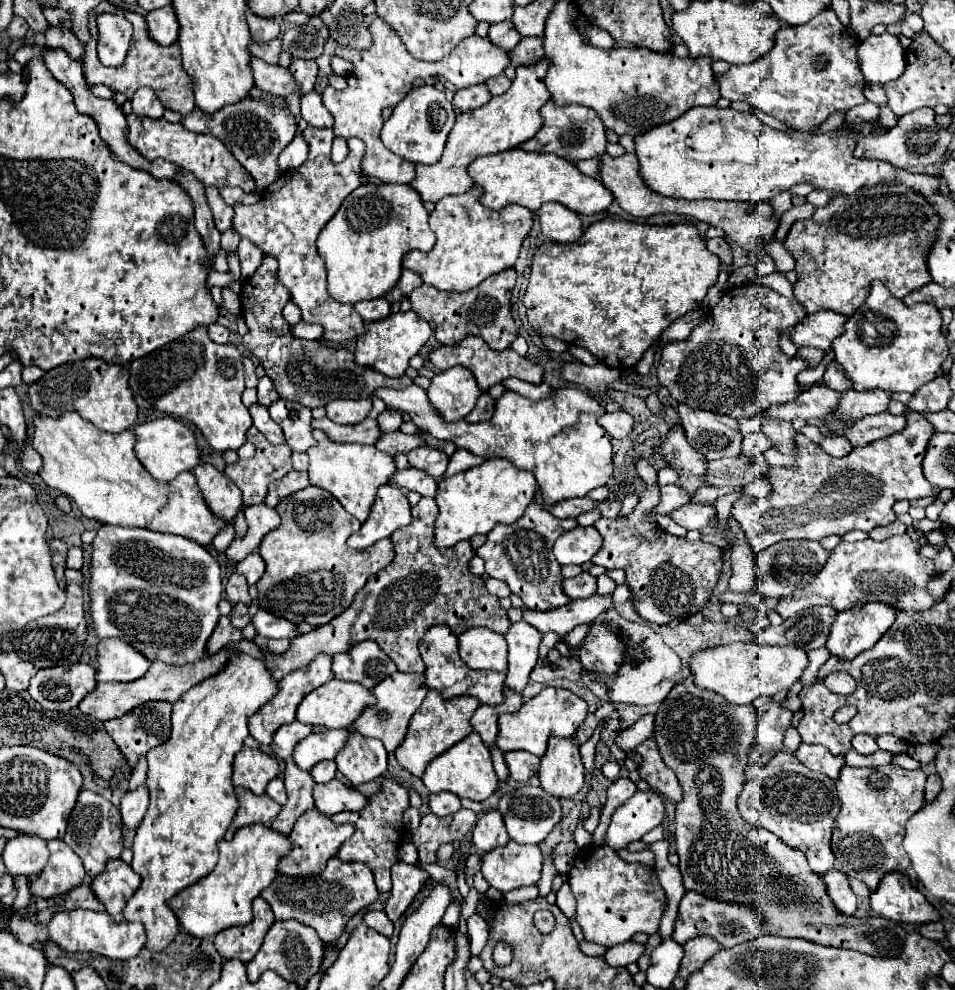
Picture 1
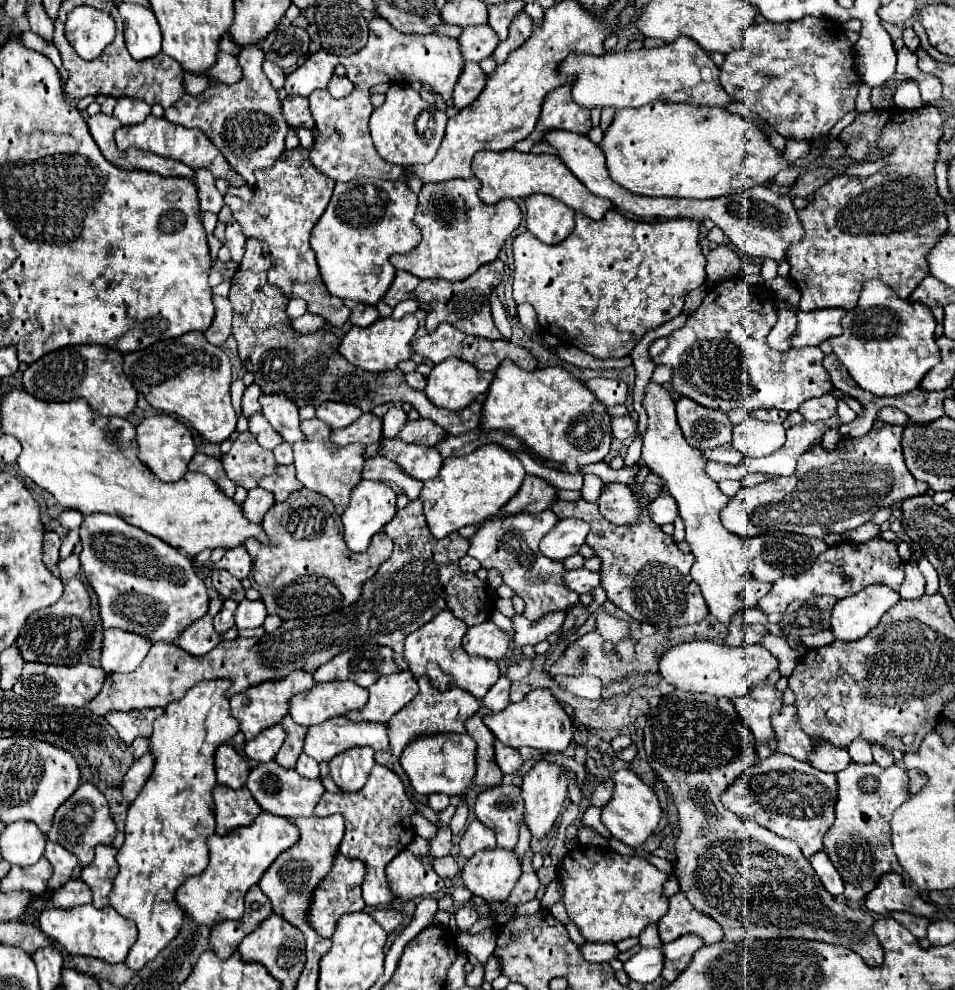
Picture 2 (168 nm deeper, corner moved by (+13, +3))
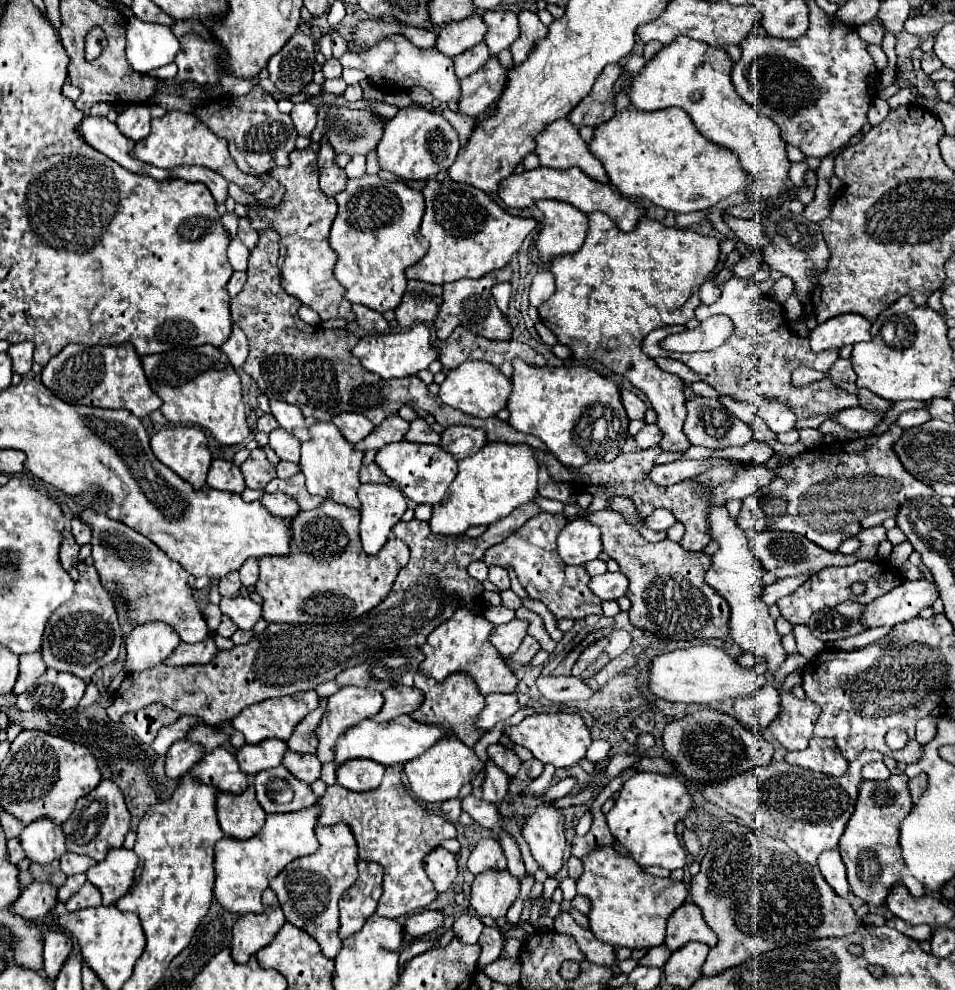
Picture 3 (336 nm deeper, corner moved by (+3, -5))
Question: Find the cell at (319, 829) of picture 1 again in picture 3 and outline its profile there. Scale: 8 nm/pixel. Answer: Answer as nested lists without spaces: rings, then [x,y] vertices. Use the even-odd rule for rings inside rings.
[[[339,822],[339,824],[333,824],[333,826],[321,826],[317,824],[315,826],[315,834],[317,834],[317,840],[319,840],[319,850],[313,854],[313,856],[303,856],[303,858],[297,858],[293,860],[291,864],[285,866],[283,872],[279,872],[269,888],[277,894],[279,898],[279,904],[283,908],[283,914],[285,914],[285,920],[291,922],[293,926],[297,928],[303,928],[309,936],[313,936],[323,954],[333,960],[337,956],[337,952],[343,948],[341,944],[341,938],[337,936],[337,930],[339,930],[339,908],[337,908],[337,902],[341,898],[341,894],[357,880],[357,842],[351,834],[351,828],[345,824],[345,822]]]

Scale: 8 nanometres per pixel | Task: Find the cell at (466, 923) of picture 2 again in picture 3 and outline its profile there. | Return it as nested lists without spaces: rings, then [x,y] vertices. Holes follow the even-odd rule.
[[[461,916],[453,924],[453,932],[463,944],[477,944],[481,930],[483,930],[483,922],[477,916]]]

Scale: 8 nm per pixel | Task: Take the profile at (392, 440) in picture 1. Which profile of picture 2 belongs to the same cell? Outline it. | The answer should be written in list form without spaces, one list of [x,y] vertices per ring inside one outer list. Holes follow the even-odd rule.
[[[419,418],[415,422],[407,422],[405,430],[401,430],[401,438],[403,442],[415,442],[415,444],[427,444],[427,446],[437,446],[439,442],[443,442],[447,436],[447,432],[435,424],[433,420],[425,420]]]

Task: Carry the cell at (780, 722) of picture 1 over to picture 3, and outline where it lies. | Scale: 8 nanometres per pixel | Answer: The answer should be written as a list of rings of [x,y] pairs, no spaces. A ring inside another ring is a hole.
[[[765,684],[763,690],[755,692],[753,696],[735,700],[733,708],[741,722],[763,732],[781,714],[781,694],[775,686]]]

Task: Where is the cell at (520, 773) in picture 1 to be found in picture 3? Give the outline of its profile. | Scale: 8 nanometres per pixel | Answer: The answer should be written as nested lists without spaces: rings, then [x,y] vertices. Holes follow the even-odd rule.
[[[491,744],[491,746],[487,748],[487,754],[489,754],[489,758],[491,758],[505,774],[509,774],[509,776],[515,776],[515,774],[519,772],[519,768],[521,768],[519,756],[517,756],[513,750],[509,750],[509,748],[501,746],[501,744]]]

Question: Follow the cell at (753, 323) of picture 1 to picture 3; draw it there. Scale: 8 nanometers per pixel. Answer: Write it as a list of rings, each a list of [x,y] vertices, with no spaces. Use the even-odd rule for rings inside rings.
[[[731,276],[721,286],[721,298],[715,304],[711,304],[711,306],[701,304],[695,310],[695,318],[699,322],[703,322],[715,314],[729,316],[735,326],[733,334],[727,338],[727,342],[723,346],[709,350],[709,352],[693,352],[693,354],[665,352],[657,344],[659,340],[663,340],[667,336],[667,332],[665,332],[667,328],[661,328],[657,332],[651,332],[645,338],[645,342],[643,342],[645,354],[651,358],[667,356],[667,358],[675,358],[675,360],[683,362],[695,374],[699,374],[705,384],[713,386],[719,392],[719,398],[729,396],[739,402],[755,402],[757,398],[777,400],[777,402],[787,404],[797,418],[837,414],[843,408],[857,406],[857,396],[849,394],[843,388],[837,388],[827,374],[829,366],[833,366],[833,362],[839,356],[837,350],[823,350],[819,354],[813,354],[809,348],[809,340],[793,334],[791,328],[787,326],[787,320],[783,316],[783,306],[773,296],[763,294],[753,280]],[[799,366],[815,368],[819,372],[825,372],[825,376],[823,376],[823,380],[795,388],[791,384],[791,374]]]

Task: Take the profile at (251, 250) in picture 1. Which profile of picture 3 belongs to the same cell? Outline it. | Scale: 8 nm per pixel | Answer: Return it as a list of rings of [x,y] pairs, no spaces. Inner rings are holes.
[[[239,218],[239,230],[237,230],[237,236],[239,236],[239,240],[241,240],[249,250],[255,248],[257,238],[259,238],[259,234],[249,226],[249,220],[247,220],[247,218]]]

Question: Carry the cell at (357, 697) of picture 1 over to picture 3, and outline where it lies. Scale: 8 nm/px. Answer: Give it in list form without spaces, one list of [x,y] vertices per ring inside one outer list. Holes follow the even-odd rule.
[[[341,688],[337,694],[329,696],[327,710],[315,730],[319,738],[317,758],[321,762],[333,762],[335,740],[349,726],[375,716],[383,706],[383,696],[371,688]]]

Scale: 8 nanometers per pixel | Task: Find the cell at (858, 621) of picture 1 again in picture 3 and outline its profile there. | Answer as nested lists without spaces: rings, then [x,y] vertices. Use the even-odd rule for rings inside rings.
[[[905,580],[901,586],[869,602],[859,620],[865,628],[893,628],[899,622],[915,618],[935,598],[937,590],[931,580]]]

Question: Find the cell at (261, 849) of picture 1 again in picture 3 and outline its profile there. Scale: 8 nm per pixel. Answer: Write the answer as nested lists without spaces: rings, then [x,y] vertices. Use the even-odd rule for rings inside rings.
[[[307,808],[289,814],[273,814],[267,816],[265,826],[249,840],[235,840],[235,838],[221,838],[215,846],[215,900],[221,908],[235,916],[245,914],[261,914],[261,894],[269,886],[269,882],[295,858],[315,854],[319,842],[315,838],[315,820],[319,808]]]

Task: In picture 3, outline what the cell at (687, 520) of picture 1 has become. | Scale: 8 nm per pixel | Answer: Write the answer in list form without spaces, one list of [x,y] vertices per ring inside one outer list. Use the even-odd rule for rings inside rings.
[[[659,508],[655,510],[653,514],[649,514],[645,518],[645,524],[651,528],[651,530],[667,530],[669,526],[673,526],[677,522],[677,518],[671,514],[671,510],[665,510],[665,508]]]

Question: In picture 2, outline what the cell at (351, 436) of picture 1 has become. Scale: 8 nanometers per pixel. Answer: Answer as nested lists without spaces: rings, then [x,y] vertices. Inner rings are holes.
[[[367,412],[357,422],[347,426],[345,430],[333,430],[331,438],[333,438],[333,444],[337,444],[337,446],[347,446],[353,442],[371,444],[371,442],[379,442],[383,438],[381,426],[383,426],[383,420],[379,416],[375,416],[373,412]]]

